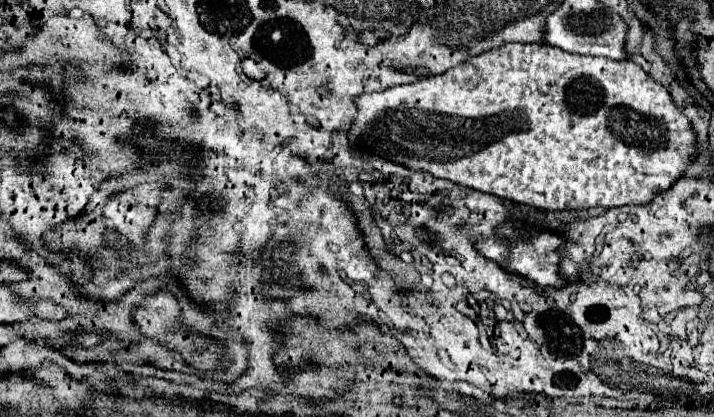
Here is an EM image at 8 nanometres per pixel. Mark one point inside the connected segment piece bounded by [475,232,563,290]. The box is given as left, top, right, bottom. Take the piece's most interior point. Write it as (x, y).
(538, 259)

